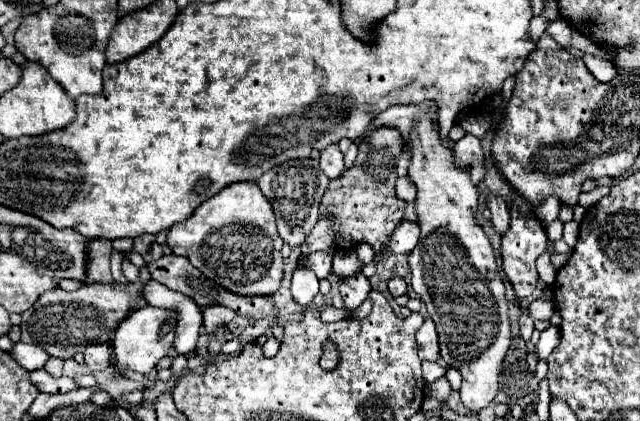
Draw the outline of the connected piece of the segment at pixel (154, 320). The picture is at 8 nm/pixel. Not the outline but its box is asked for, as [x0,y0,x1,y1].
[115,306,175,374]

